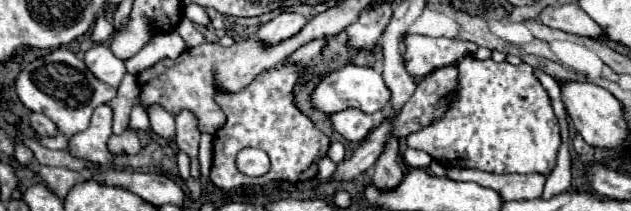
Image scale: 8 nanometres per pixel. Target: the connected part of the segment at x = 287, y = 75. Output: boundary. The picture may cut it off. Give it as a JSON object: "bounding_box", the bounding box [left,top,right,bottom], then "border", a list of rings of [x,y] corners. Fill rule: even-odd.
{"bounding_box":[211,64,331,190],"border":[[[281,64],[279,68],[271,68],[261,72],[247,88],[239,92],[223,92],[215,90],[215,100],[227,116],[227,122],[215,132],[213,138],[213,168],[211,182],[221,190],[241,188],[241,186],[261,186],[271,180],[283,182],[303,182],[317,176],[317,162],[327,154],[331,140],[321,134],[315,124],[297,108],[293,88],[301,84],[305,64]],[[245,146],[259,148],[267,152],[271,160],[271,170],[261,178],[245,176],[235,166],[235,156]]]}

